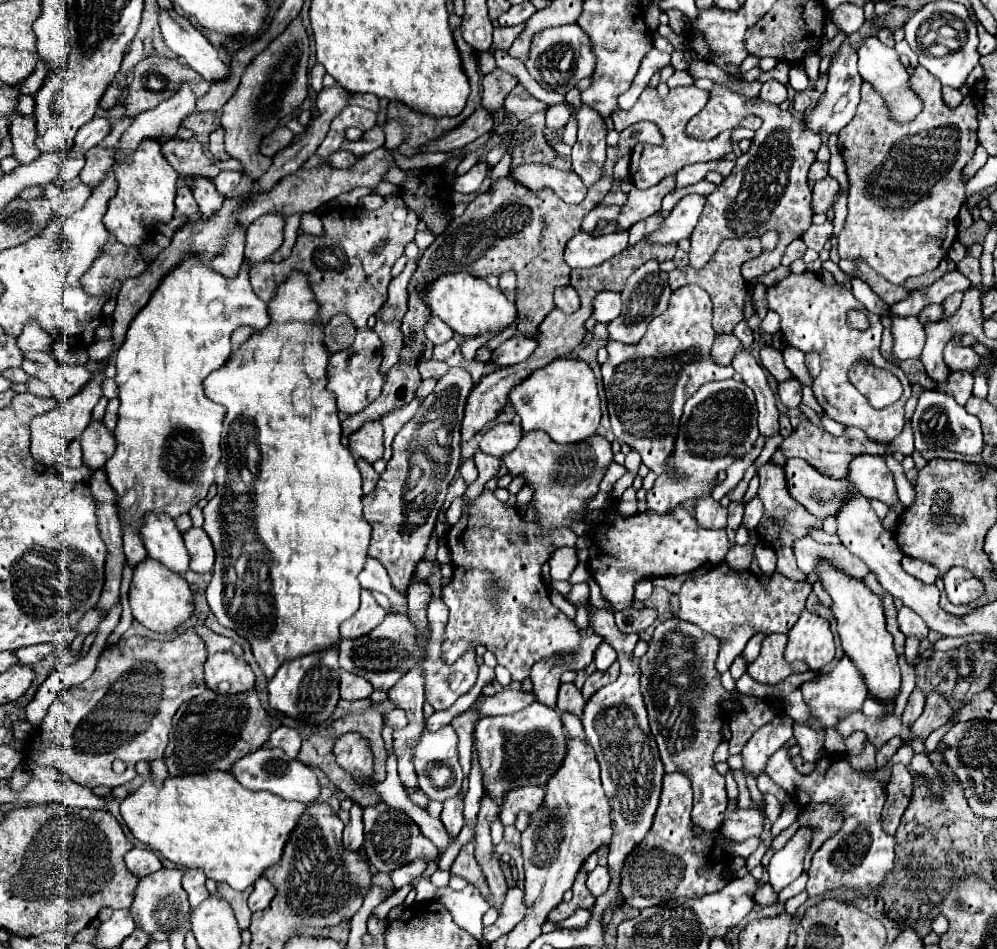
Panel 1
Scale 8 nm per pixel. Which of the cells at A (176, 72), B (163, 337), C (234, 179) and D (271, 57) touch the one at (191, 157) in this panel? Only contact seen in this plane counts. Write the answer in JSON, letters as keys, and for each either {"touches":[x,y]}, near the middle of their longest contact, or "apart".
{"A":"apart","B":"apart","C":{"touches":[226,170]},"D":{"touches":[238,162]}}

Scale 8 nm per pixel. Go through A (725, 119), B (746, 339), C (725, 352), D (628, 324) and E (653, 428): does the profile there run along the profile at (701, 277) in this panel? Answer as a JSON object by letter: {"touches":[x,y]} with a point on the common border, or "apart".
{"A":{"touches":[717,248]},"B":{"touches":[736,324]},"C":{"touches":[724,333]},"D":{"touches":[668,282]},"E":{"touches":[708,296]}}

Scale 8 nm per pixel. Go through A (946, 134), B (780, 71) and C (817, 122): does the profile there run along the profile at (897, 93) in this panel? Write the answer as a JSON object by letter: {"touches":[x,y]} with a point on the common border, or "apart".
{"A":{"touches":[887,106]},"B":"apart","C":{"touches":[857,66]}}

